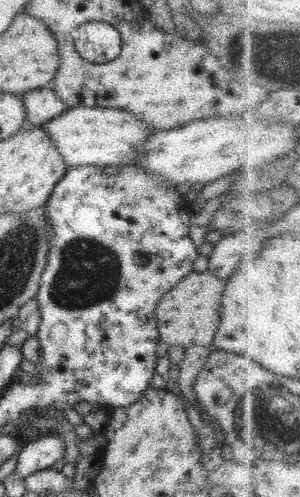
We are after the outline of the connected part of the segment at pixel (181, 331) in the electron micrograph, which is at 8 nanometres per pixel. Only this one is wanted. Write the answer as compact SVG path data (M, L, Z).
M193 271L165 292L155 308L159 341L184 348L211 345L220 322L220 301L226 283L227 280L220 280L210 272Z

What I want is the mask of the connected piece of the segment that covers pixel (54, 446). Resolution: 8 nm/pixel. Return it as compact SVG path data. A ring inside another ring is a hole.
M59 433L41 436L38 440L28 442L20 452L18 452L18 464L16 464L16 474L25 479L36 472L50 469L58 460L66 454L64 437Z

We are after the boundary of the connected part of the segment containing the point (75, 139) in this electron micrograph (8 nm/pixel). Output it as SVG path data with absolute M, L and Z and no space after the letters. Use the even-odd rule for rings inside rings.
M69 108L61 115L48 119L41 124L45 133L51 138L52 144L63 158L68 167L78 168L80 166L112 167L118 165L132 164L137 154L142 150L144 141L153 135L153 128L148 128L141 120L131 113L114 108Z

